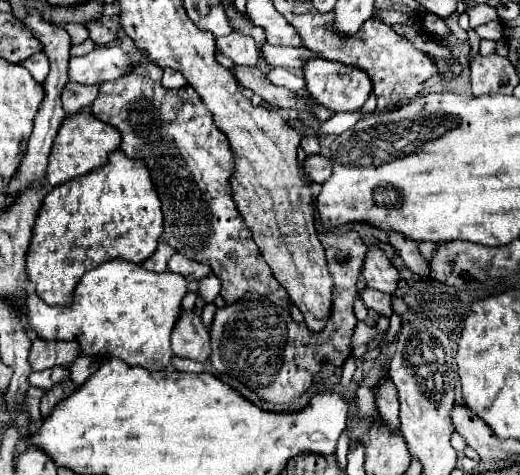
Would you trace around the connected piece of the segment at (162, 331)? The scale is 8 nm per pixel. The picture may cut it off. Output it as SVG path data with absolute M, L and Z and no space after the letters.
M107 261L83 275L69 307L47 305L29 293L27 325L45 341L77 341L81 357L117 357L147 371L163 371L171 361L169 335L181 313L187 281L177 273L153 273L127 261Z

